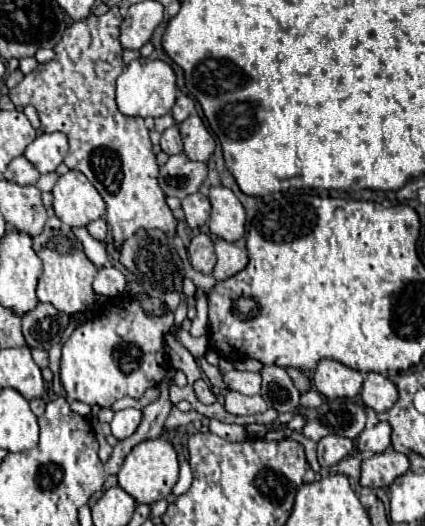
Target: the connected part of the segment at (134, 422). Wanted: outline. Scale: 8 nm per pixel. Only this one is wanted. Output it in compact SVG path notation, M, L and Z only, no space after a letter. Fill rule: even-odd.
M137 408L119 410L119 412L115 412L115 416L111 420L111 432L119 440L129 438L137 430L139 422L141 422L141 412Z

